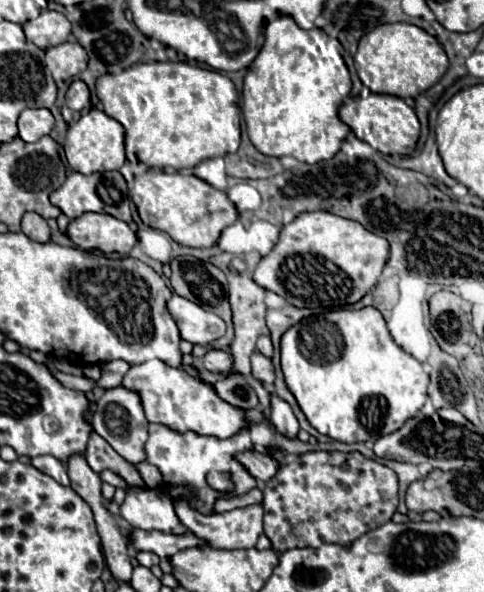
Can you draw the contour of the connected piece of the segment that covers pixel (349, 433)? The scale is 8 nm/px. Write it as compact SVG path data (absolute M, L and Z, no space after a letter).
M343 308L301 320L281 338L281 368L287 386L297 398L309 424L317 432L339 442L375 442L381 436L399 430L427 400L429 376L419 360L393 342L377 308Z

